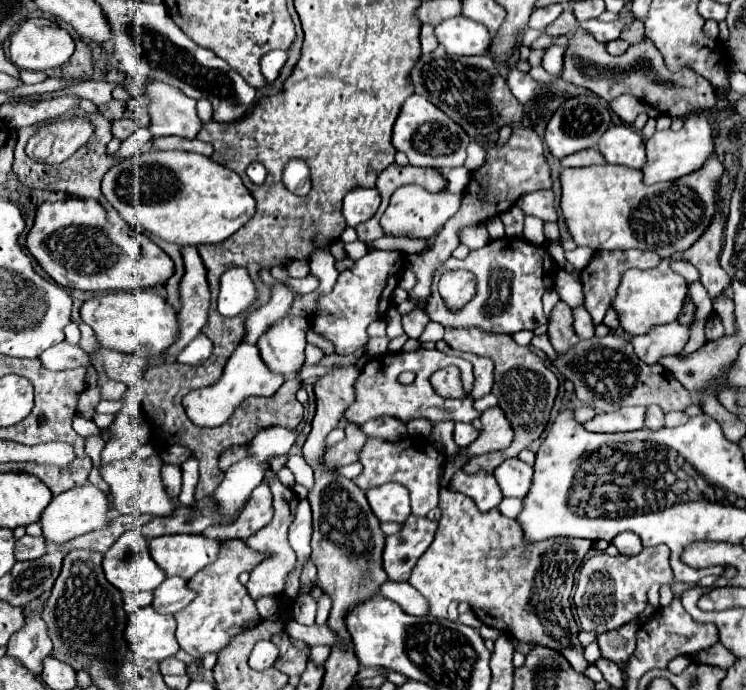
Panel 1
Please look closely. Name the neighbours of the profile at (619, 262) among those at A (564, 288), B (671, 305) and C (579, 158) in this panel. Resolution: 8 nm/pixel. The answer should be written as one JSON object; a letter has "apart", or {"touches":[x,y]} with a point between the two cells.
{"A":{"touches":[582,290]},"B":{"touches":[626,271]},"C":"apart"}

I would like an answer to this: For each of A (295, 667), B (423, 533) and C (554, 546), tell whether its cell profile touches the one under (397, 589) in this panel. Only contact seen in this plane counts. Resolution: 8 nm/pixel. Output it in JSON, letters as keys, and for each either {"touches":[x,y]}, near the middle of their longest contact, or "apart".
{"A":"apart","B":{"touches":[398,581]},"C":{"touches":[421,595]}}

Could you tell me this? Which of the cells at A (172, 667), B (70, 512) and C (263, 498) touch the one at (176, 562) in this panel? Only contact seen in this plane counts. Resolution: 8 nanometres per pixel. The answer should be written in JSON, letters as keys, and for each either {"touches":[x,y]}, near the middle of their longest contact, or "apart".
{"A":"apart","B":"apart","C":{"touches":[211,537]}}

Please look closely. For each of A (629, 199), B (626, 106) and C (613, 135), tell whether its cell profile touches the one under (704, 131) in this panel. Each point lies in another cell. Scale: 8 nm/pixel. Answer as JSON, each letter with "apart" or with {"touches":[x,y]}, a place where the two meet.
{"A":{"touches":[672,179]},"B":"apart","C":{"touches":[644,154]}}

